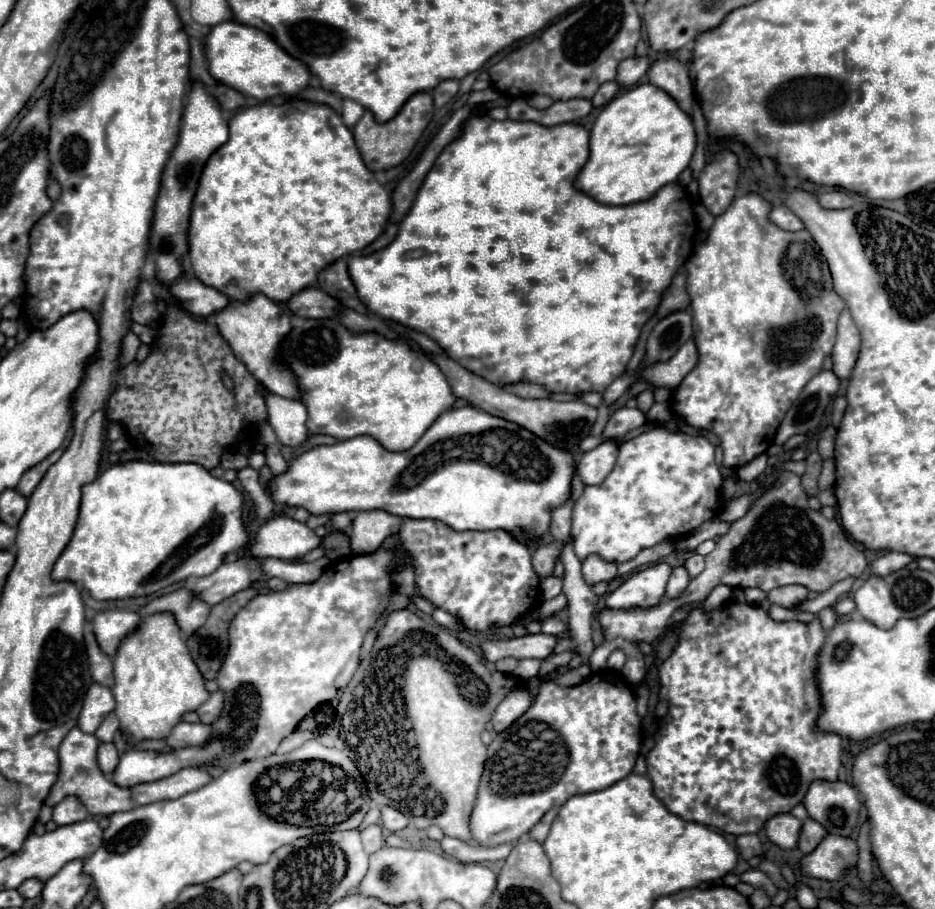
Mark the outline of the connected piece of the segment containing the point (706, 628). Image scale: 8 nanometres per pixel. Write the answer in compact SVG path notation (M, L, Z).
M728 603L728 609L718 609L712 613L706 613L702 607L692 609L690 617L682 625L678 645L674 647L672 655L660 665L660 685L662 685L660 697L670 703L670 709L666 719L662 721L662 727L656 733L654 749L646 757L648 777L652 779L654 795L668 807L668 811L672 811L674 815L686 821L696 821L710 829L718 829L722 833L732 833L732 835L758 833L772 815L788 813L792 807L802 803L812 781L816 779L836 781L840 769L840 757L842 757L842 737L836 733L814 731L814 723L820 711L820 695L814 681L814 671L816 671L814 657L820 651L824 637L826 637L826 629L822 629L818 621L812 621L810 627L800 621L776 623L770 619L770 615L764 609L756 605L752 607L748 603Z

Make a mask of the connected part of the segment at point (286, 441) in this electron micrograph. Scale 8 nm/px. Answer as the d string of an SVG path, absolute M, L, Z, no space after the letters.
M262 389L268 407L268 423L274 427L278 441L288 447L300 447L310 431L306 423L306 407L300 401L280 397L268 389Z

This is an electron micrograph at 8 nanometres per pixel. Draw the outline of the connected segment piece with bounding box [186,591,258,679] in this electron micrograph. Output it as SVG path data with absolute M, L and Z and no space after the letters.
M242 591L214 605L208 621L196 633L186 637L190 655L204 679L216 679L224 663L224 655L228 653L228 623L256 595L258 591Z

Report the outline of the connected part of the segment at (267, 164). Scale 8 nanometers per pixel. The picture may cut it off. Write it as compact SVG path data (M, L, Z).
M418 91L418 93L414 93L402 105L402 109L396 113L396 117L390 119L390 121L386 121L386 123L376 123L374 117L372 117L372 113L370 111L364 111L362 119L354 125L356 145L354 145L354 139L352 139L350 129L342 123L340 115L336 111L332 111L328 105L322 105L322 103L308 103L304 99L290 99L290 101L284 101L280 105L274 105L274 103L258 103L258 105L246 107L246 109L240 109L228 121L230 139L222 147L218 147L210 155L208 163L204 165L204 171L200 175L200 183L198 183L194 201L192 201L192 215L190 215L190 229L188 229L188 245L190 245L188 257L190 257L190 263L192 263L192 269L194 269L196 277L202 283L206 283L206 285L222 291L224 295L228 295L234 301L244 301L244 299L248 299L254 293L264 293L272 301L286 303L294 293L302 291L308 285L314 285L318 273L326 265L330 265L336 259L340 259L344 255L350 255L354 251L362 251L366 245L370 245L384 231L384 225L386 225L386 221L388 221L388 217L392 213L392 199L390 199L388 191L376 181L376 177L372 175L372 171L390 169L390 167L402 163L410 155L410 151L416 145L418 137L422 135L422 131L426 129L426 125L432 119L432 109L434 109L432 107L432 95L428 91Z

